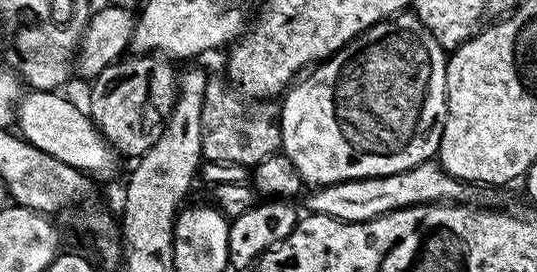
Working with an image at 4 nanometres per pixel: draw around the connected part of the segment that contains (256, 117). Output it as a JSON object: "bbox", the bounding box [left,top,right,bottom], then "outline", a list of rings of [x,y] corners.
{"bbox":[202,78,281,169],"outline":[[[210,78],[206,85],[205,95],[202,96],[202,156],[210,164],[234,163],[250,169],[256,168],[256,163],[269,159],[273,154],[281,151],[281,124],[273,119],[260,107],[260,102],[250,101],[246,96],[238,93],[228,82]]]}

